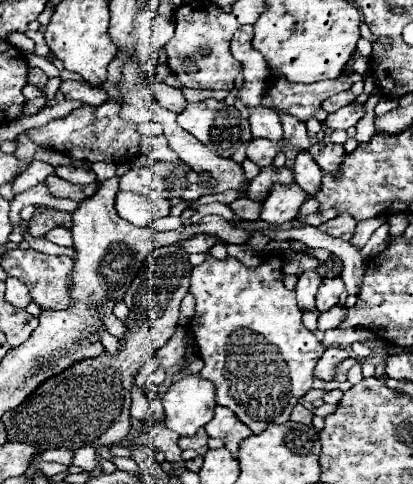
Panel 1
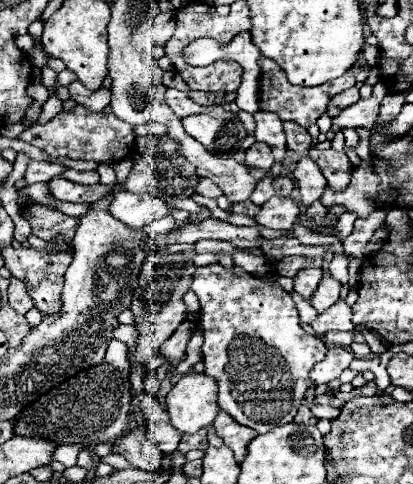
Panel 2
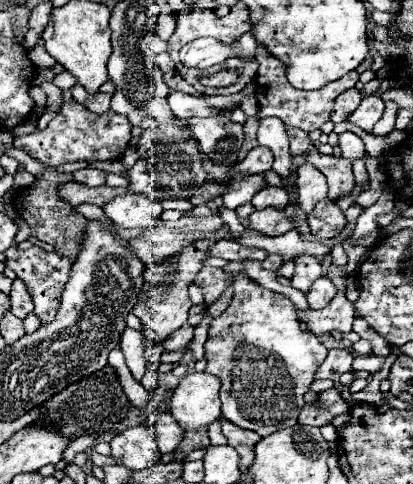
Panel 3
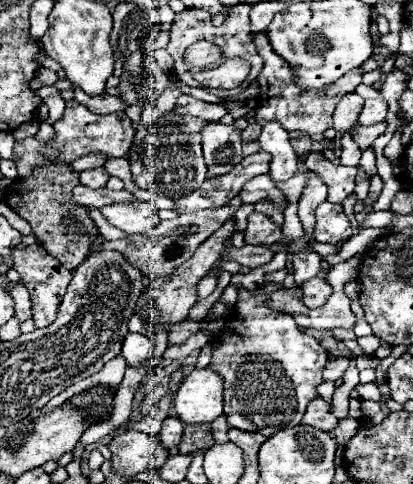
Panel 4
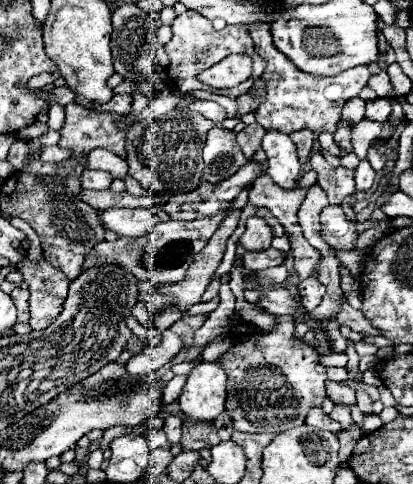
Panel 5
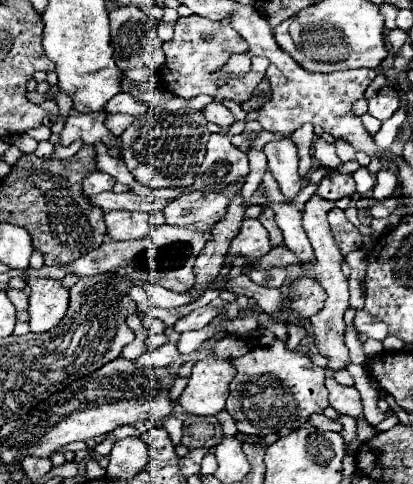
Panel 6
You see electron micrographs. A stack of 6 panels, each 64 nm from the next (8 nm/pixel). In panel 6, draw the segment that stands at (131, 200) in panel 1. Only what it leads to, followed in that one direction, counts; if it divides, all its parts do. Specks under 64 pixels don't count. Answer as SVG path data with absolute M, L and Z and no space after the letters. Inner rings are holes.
M108 212L104 214L104 222L114 240L138 240L152 230L148 212Z

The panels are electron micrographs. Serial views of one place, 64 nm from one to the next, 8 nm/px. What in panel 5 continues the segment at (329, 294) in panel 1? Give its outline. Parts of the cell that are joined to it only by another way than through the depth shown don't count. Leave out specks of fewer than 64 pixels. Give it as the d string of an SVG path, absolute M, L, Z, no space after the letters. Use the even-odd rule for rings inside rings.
M316 276L298 282L300 304L302 304L308 312L312 312L312 310L320 304L320 300L324 298L324 294L326 294L326 288L324 288L324 284L320 284L320 280L318 280Z

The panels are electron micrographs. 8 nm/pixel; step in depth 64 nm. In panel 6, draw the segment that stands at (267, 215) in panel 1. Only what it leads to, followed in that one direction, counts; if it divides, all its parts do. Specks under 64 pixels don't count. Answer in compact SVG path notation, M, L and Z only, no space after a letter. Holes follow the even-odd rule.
M246 218L240 228L240 234L230 244L228 260L232 260L236 254L242 254L246 258L258 258L264 256L270 248L272 246L270 246L268 230L256 218Z

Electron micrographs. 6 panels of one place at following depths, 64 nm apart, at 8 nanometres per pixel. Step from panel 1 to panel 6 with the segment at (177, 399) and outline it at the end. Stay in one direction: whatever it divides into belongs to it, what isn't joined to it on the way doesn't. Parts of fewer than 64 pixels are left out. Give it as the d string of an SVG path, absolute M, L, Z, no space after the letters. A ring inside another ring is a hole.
M208 356L194 364L188 386L184 388L178 404L194 416L216 416L224 410L228 398L228 384L236 370L230 358Z

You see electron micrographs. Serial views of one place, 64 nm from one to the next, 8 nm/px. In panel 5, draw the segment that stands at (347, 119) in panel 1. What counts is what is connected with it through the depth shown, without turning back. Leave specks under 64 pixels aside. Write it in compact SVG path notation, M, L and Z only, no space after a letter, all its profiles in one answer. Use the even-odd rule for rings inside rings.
M374 98L374 100L366 102L366 116L364 118L376 120L376 122L386 122L390 112L392 112L392 106L384 98Z

